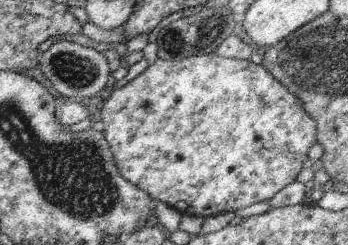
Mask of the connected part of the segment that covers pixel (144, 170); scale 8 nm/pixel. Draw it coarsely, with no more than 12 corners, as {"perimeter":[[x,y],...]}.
{"perimeter":[[157,59],[97,118],[182,215],[270,201],[316,120],[262,64]]}

